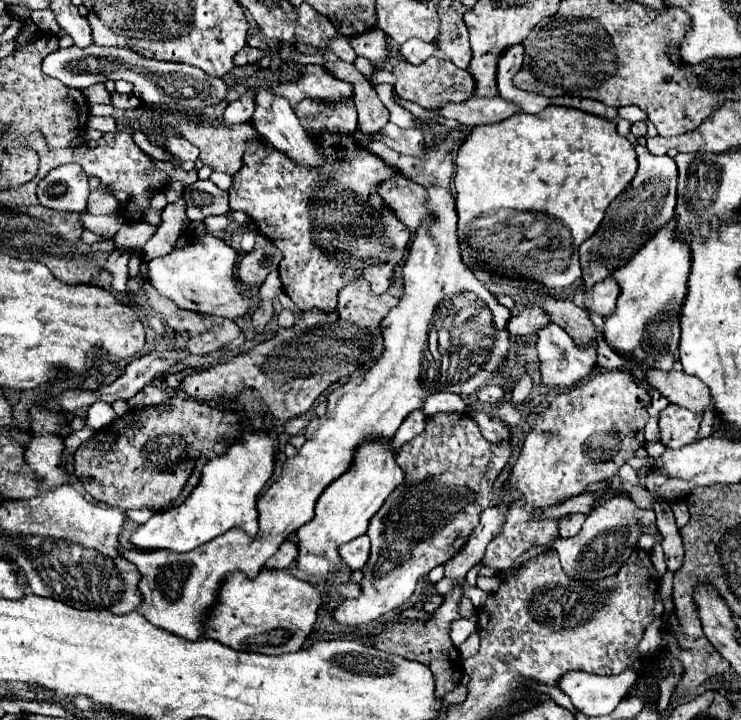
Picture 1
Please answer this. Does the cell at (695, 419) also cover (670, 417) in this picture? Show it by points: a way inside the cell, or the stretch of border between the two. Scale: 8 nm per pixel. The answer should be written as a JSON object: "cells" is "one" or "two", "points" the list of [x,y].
{"cells":"one","points":[[673,422]]}

